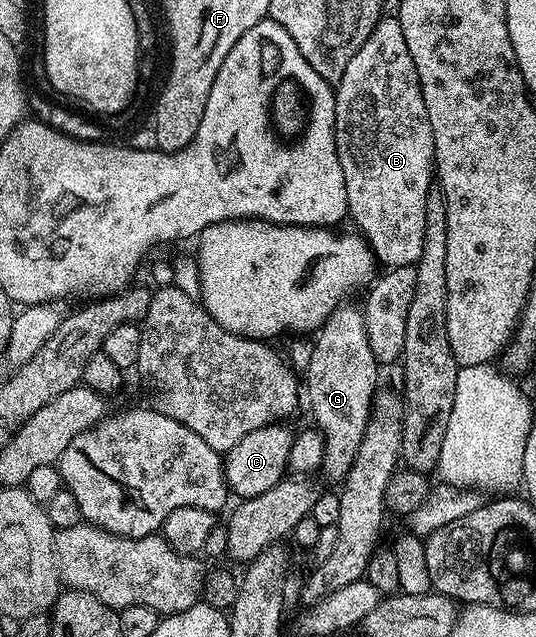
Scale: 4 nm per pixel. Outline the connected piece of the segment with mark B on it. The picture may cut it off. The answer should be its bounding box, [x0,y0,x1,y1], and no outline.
[334,17,434,267]

